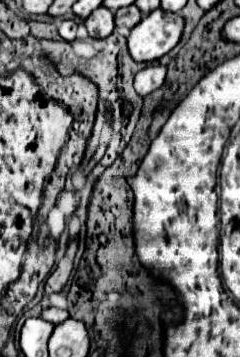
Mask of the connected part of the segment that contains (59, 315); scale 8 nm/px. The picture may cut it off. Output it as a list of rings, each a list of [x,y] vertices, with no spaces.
[[[47,307],[47,309],[43,309],[43,311],[41,311],[41,319],[49,321],[49,323],[53,323],[53,325],[57,325],[57,323],[65,321],[67,317],[69,317],[69,313],[67,313],[65,309],[55,309],[55,307]]]

